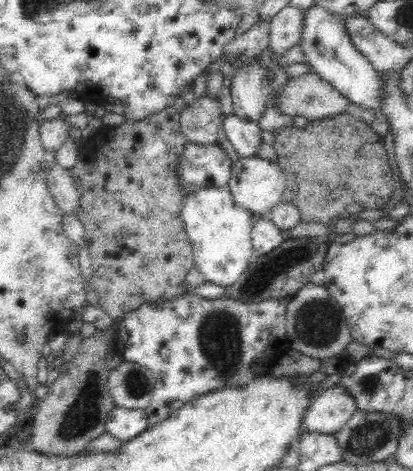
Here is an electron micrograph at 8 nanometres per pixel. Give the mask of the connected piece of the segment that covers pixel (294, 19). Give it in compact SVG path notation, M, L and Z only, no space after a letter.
M285 6L269 22L269 46L272 55L284 54L289 48L298 45L304 26L302 9Z

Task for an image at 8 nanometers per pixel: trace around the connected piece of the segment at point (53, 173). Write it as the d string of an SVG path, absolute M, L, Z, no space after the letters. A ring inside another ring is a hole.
M55 162L50 164L45 171L45 180L48 191L60 213L75 214L79 206L80 193L76 189L71 172Z

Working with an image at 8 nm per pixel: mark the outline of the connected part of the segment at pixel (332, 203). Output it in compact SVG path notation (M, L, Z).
M344 112L310 120L304 128L288 124L273 135L276 162L287 179L283 201L296 206L302 223L320 223L332 228L341 219L361 211L380 210L391 199L394 180L383 136L369 122Z

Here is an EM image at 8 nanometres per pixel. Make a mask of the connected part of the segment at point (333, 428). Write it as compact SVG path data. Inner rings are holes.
M334 385L311 399L302 416L301 430L334 435L356 411L352 397L340 385Z

